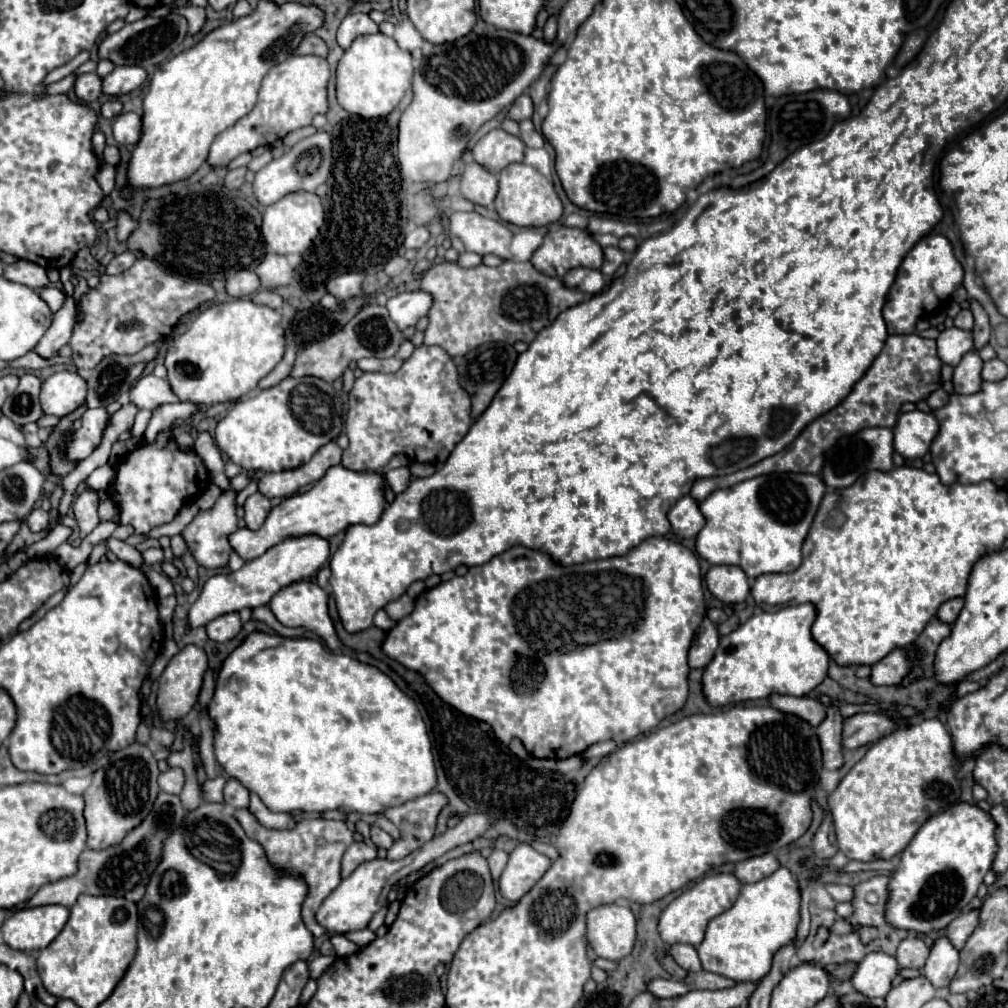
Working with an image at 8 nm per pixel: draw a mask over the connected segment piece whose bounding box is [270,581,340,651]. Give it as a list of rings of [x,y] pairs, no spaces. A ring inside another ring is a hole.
[[[296,581],[284,589],[280,589],[272,601],[270,607],[274,611],[274,615],[278,617],[278,621],[286,627],[306,627],[312,633],[316,633],[332,651],[336,651],[340,647],[340,639],[334,631],[334,623],[328,615],[328,593],[318,587],[314,581]]]

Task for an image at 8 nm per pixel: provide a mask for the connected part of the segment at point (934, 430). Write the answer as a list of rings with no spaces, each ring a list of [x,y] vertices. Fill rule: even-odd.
[[[910,411],[900,415],[894,427],[894,449],[908,459],[924,457],[938,435],[938,421],[932,413]]]

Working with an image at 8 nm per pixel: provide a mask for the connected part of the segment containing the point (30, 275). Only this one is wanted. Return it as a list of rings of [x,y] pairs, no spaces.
[[[22,259],[12,263],[12,265],[6,265],[4,277],[8,281],[22,283],[22,285],[28,285],[32,289],[40,289],[40,287],[46,287],[50,283],[46,277],[46,271],[40,265],[34,265],[32,261],[22,261]]]

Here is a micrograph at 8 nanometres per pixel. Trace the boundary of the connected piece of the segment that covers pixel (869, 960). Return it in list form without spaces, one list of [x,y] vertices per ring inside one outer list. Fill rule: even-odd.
[[[868,953],[852,977],[852,985],[866,997],[886,997],[892,989],[894,977],[900,973],[900,965],[886,953]]]

